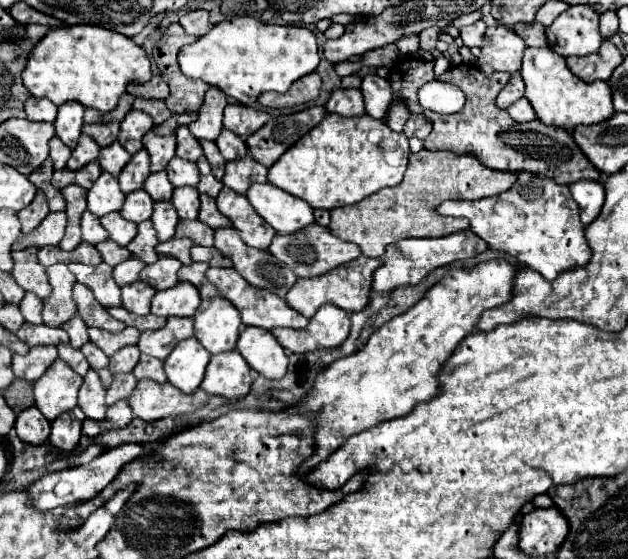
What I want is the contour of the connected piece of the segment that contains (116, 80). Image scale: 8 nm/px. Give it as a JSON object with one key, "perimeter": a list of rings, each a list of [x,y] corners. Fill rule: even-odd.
{"perimeter":[[[74,25],[50,29],[42,37],[28,59],[22,79],[34,97],[46,97],[54,105],[78,101],[84,107],[108,113],[118,105],[130,83],[148,83],[152,71],[146,51],[130,37],[96,25]]]}

